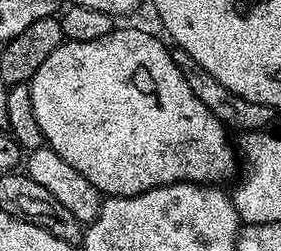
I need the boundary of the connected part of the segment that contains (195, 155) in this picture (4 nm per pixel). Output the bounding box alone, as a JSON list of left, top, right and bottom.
[28,28,239,197]

